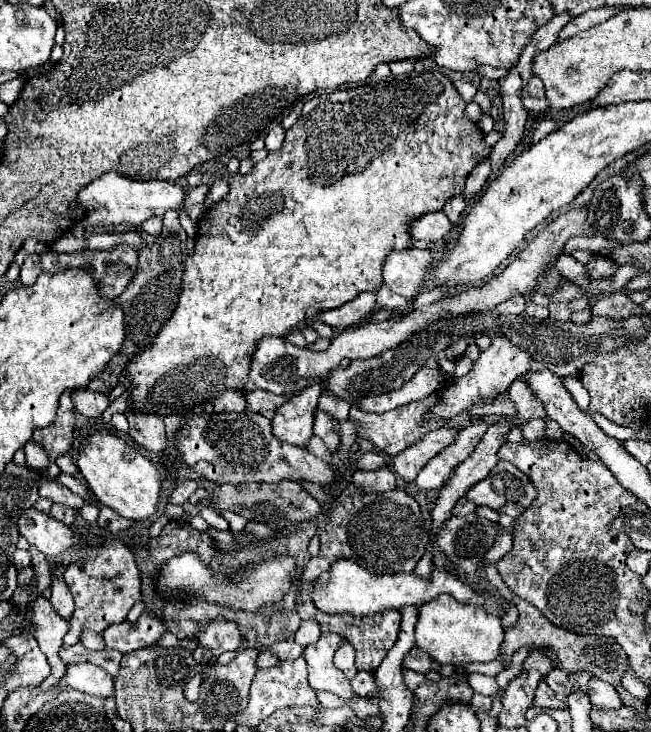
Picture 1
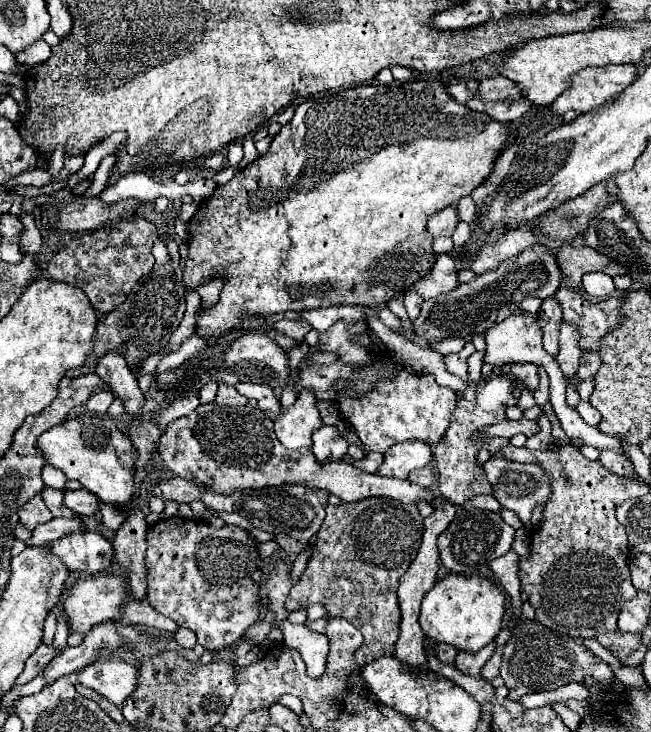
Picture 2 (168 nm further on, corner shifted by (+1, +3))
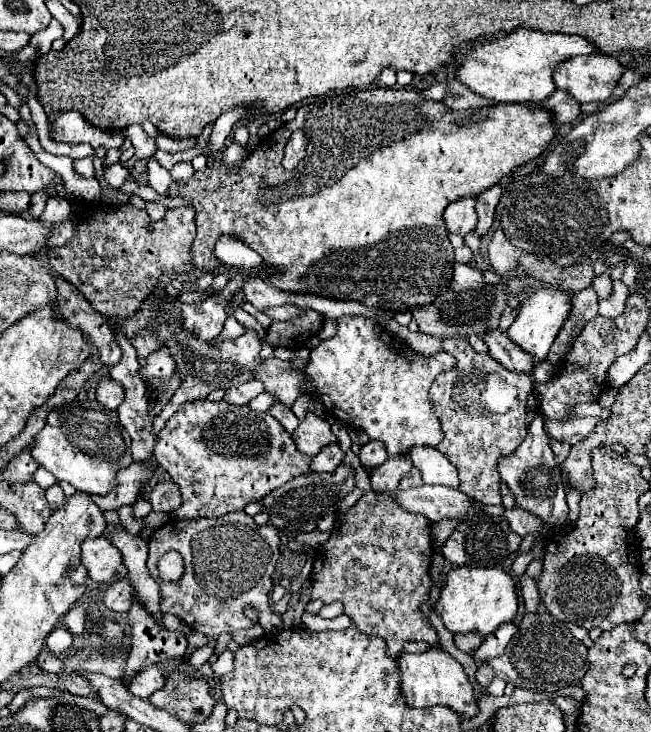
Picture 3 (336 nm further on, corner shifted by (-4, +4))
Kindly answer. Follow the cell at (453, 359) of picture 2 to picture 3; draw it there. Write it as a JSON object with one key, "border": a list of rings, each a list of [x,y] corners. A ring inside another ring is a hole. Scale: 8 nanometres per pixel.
{"border":[[[346,315],[338,319],[338,333],[322,341],[316,349],[310,351],[310,363],[306,365],[306,381],[310,383],[310,389],[320,399],[327,411],[333,414],[351,427],[362,429],[370,439],[384,441],[386,451],[394,455],[408,453],[414,445],[428,445],[436,447],[438,439],[442,439],[438,417],[434,415],[434,409],[428,403],[428,391],[432,381],[438,373],[454,367],[454,357],[450,353],[440,351],[436,355],[424,357],[408,349],[406,345],[394,347],[394,337],[386,329],[378,327],[376,321],[368,317],[354,317]]]}

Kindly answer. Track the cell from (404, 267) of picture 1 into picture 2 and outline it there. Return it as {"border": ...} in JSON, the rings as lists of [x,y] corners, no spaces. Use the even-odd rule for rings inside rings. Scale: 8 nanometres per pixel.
{"border":[[[437,254],[433,268],[423,278],[409,284],[405,288],[405,292],[415,292],[423,300],[429,300],[437,294],[445,294],[445,292],[453,290],[457,284],[459,282],[457,282],[457,270],[455,270],[453,260],[447,254]]]}

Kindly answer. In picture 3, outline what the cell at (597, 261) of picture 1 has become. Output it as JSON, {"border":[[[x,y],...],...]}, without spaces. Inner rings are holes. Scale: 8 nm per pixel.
{"border":[[[594,277],[592,285],[594,285],[599,299],[608,299],[612,295],[612,283],[610,283],[610,279],[606,279],[606,277]]]}

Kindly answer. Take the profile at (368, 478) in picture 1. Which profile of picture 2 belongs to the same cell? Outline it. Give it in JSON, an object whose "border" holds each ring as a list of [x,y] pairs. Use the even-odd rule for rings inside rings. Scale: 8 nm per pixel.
{"border":[[[367,452],[367,456],[363,460],[357,460],[353,464],[355,464],[355,468],[359,468],[363,472],[377,472],[379,466],[383,464],[383,454],[379,454],[379,452]]]}

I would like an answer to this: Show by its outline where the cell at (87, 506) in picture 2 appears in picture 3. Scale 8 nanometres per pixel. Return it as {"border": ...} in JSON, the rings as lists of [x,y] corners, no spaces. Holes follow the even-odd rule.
{"border":[[[154,459],[132,461],[126,469],[120,469],[116,473],[118,485],[114,487],[114,491],[110,491],[106,495],[92,495],[92,501],[102,511],[120,509],[124,505],[134,505],[138,495],[142,493],[142,487],[152,479],[156,467],[158,467],[158,463]]]}

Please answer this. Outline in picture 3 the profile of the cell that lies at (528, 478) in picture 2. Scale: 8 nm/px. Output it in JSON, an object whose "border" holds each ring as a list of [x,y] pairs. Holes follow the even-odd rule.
{"border":[[[536,413],[524,443],[510,455],[504,455],[498,463],[498,471],[502,481],[510,487],[510,491],[516,495],[516,505],[538,515],[544,523],[556,525],[564,523],[568,519],[568,505],[566,505],[566,495],[564,495],[564,485],[560,481],[560,469],[556,467],[554,455],[548,445],[548,437],[544,435],[542,429],[542,417]]]}

